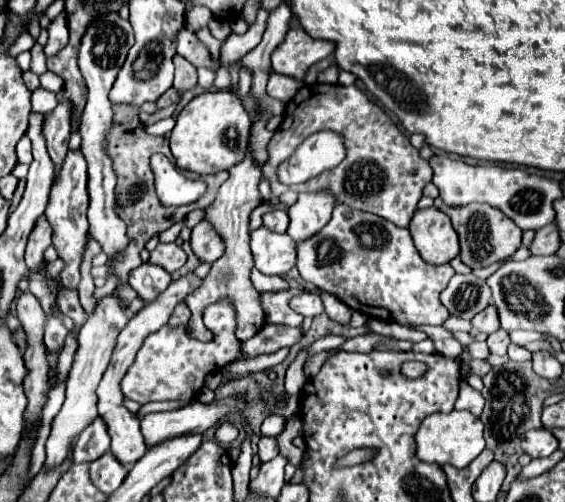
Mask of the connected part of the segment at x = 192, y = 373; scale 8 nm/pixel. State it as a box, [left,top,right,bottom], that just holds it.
[121,300,237,404]

